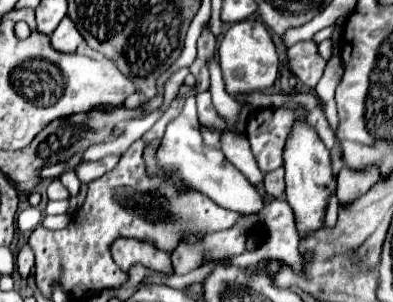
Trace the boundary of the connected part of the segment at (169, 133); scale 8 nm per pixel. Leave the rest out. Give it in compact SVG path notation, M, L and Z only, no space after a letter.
M188 97L182 113L168 123L166 133L162 137L162 145L158 149L158 163L164 169L176 171L184 181L188 181L196 191L208 195L220 207L236 211L236 213L260 213L264 209L264 199L256 191L256 187L230 163L218 147L206 147L200 135L200 121L196 115L196 99Z

